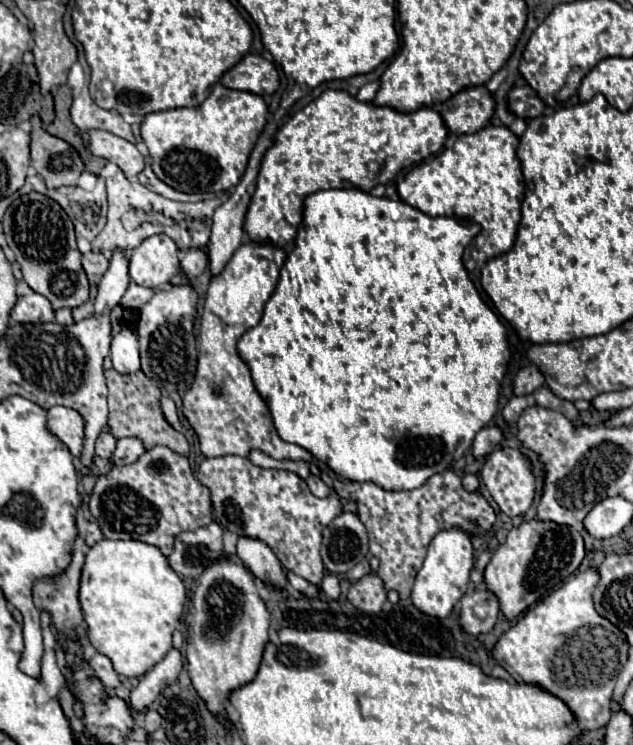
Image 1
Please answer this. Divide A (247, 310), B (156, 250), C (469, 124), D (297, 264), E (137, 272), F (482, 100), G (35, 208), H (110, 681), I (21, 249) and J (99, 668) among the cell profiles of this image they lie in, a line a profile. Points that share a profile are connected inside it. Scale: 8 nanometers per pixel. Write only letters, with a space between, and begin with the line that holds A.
A
B E
C F
D
G I
H J

